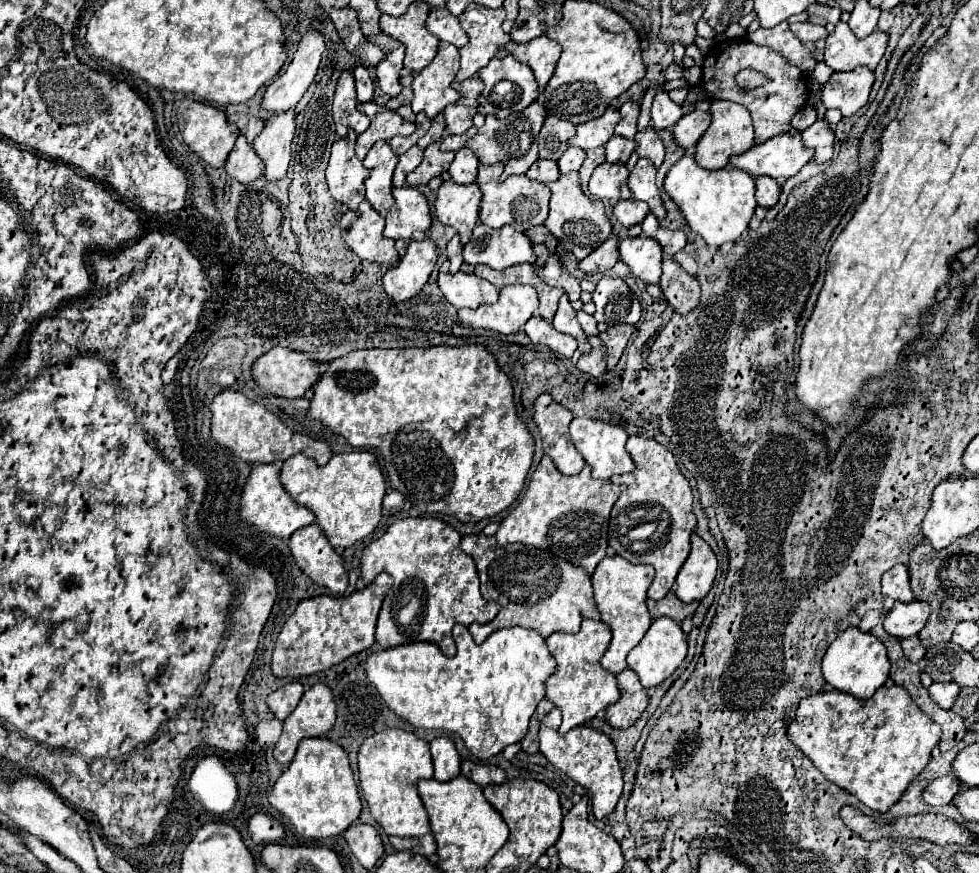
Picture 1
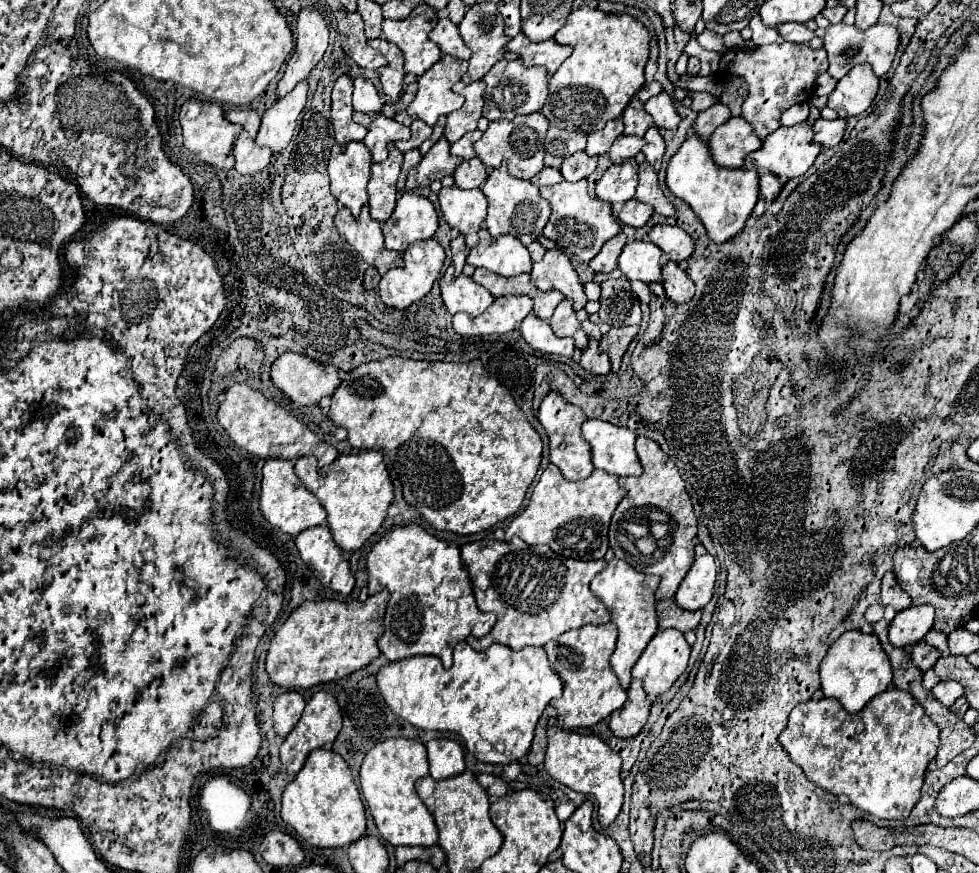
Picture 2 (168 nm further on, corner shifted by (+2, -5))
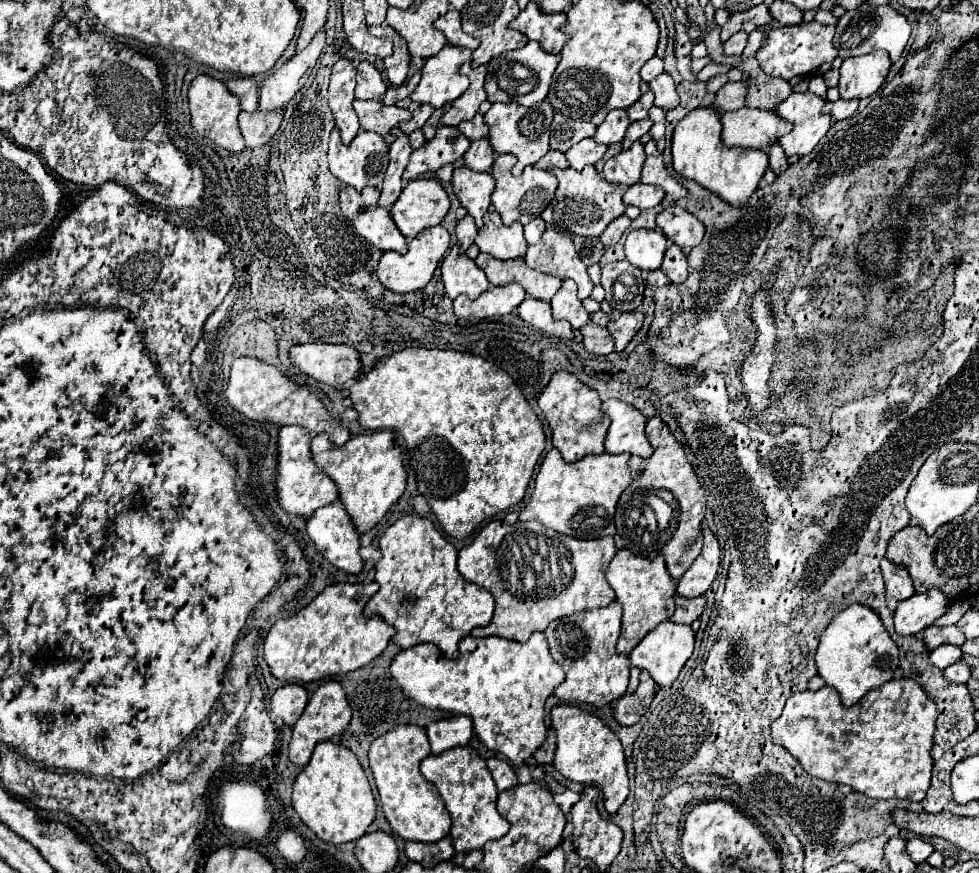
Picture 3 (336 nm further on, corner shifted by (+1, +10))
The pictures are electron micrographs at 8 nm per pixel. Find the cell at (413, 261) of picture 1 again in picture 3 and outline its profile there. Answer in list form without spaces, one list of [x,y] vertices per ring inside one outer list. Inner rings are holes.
[[[436,225],[436,227],[428,227],[424,231],[420,231],[410,243],[408,243],[408,253],[406,255],[400,255],[396,251],[386,251],[382,257],[380,257],[380,263],[378,263],[378,279],[380,283],[390,289],[390,291],[396,291],[396,293],[410,293],[410,291],[416,291],[416,289],[422,289],[434,275],[438,263],[442,261],[446,249],[450,245],[450,233],[442,227],[442,225]]]

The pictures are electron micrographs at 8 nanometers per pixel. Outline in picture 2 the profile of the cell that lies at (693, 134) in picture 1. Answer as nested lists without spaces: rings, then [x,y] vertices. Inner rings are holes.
[[[717,102],[711,108],[699,112],[699,116],[695,120],[695,126],[693,126],[695,128],[695,134],[701,136],[701,138],[709,138],[715,132],[715,128],[721,126],[723,122],[727,122],[729,118],[731,118],[729,106]]]

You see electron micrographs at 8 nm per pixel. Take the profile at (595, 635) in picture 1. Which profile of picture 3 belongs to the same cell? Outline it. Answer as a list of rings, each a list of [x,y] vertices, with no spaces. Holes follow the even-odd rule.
[[[614,601],[608,607],[572,613],[548,625],[544,635],[548,639],[550,653],[566,673],[566,679],[560,683],[560,687],[554,689],[554,695],[560,701],[604,707],[606,703],[612,703],[626,693],[630,661],[624,657],[616,657],[620,619],[622,619],[622,605]]]

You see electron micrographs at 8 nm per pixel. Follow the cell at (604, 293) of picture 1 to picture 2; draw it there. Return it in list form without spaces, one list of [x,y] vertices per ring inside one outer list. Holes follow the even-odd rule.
[[[605,280],[601,284],[599,318],[609,326],[631,326],[641,322],[639,298],[633,294],[627,280]]]

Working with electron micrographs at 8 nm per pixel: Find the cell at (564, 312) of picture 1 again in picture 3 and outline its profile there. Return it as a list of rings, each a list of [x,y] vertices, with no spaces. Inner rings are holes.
[[[566,279],[562,283],[550,303],[554,319],[566,319],[574,329],[582,329],[590,321],[590,313],[582,307],[580,299],[576,297],[576,283],[572,279]]]

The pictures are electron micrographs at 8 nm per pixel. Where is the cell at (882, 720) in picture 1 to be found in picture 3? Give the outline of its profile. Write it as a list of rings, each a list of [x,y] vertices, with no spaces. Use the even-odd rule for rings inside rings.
[[[890,679],[872,689],[860,703],[852,707],[842,705],[836,689],[822,687],[818,691],[794,693],[786,701],[782,715],[772,723],[772,741],[788,749],[812,777],[832,783],[846,783],[854,791],[874,799],[920,801],[930,785],[930,749],[934,745],[936,717],[936,703],[914,679]]]

